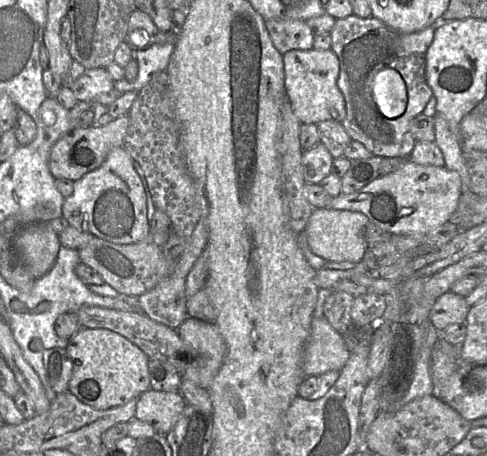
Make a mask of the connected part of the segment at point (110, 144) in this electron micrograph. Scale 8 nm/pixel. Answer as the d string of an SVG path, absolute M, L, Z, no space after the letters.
M124 114L105 126L79 126L71 129L62 135L51 148L48 161L51 175L54 179L65 178L75 182L86 173L97 169L113 148L123 146L128 126L129 116Z

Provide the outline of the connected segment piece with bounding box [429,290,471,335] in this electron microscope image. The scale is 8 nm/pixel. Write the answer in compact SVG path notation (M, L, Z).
M450 290L434 302L429 318L441 335L451 324L466 322L471 306L465 298Z

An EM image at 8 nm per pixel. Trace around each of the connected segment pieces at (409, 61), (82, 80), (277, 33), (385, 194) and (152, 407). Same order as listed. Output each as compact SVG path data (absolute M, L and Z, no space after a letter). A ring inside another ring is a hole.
M354 14L336 23L330 33L331 50L340 63L337 86L343 94L346 117L343 126L353 140L363 143L373 155L381 157L409 158L417 142L410 130L411 121L422 114L433 97L426 81L426 52L437 28L443 20L414 33L401 33L387 26L376 17L361 18ZM384 68L392 68L402 76L407 88L407 107L397 118L386 117L379 109L373 95L373 80Z
M94 68L85 69L82 76L69 83L69 88L77 100L94 102L97 96L110 92L115 86L106 68Z
M270 19L265 21L274 47L281 53L313 48L314 34L306 21Z
M405 159L398 169L360 190L333 197L328 208L362 212L372 223L395 234L427 233L450 220L462 194L461 177L456 171Z
M148 389L137 397L135 418L149 423L157 433L167 434L186 406L178 391Z

